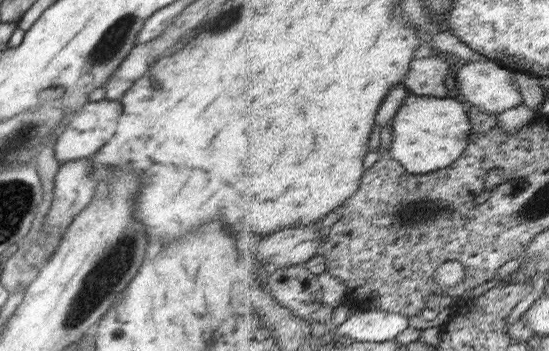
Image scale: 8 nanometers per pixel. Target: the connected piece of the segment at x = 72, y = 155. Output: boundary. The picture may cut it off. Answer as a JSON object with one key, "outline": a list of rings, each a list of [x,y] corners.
{"outline":[[[104,98],[96,102],[88,101],[69,116],[70,122],[66,126],[66,130],[56,140],[54,146],[55,158],[62,164],[68,162],[68,160],[92,157],[114,135],[118,120],[121,119],[121,113],[121,100]]]}

